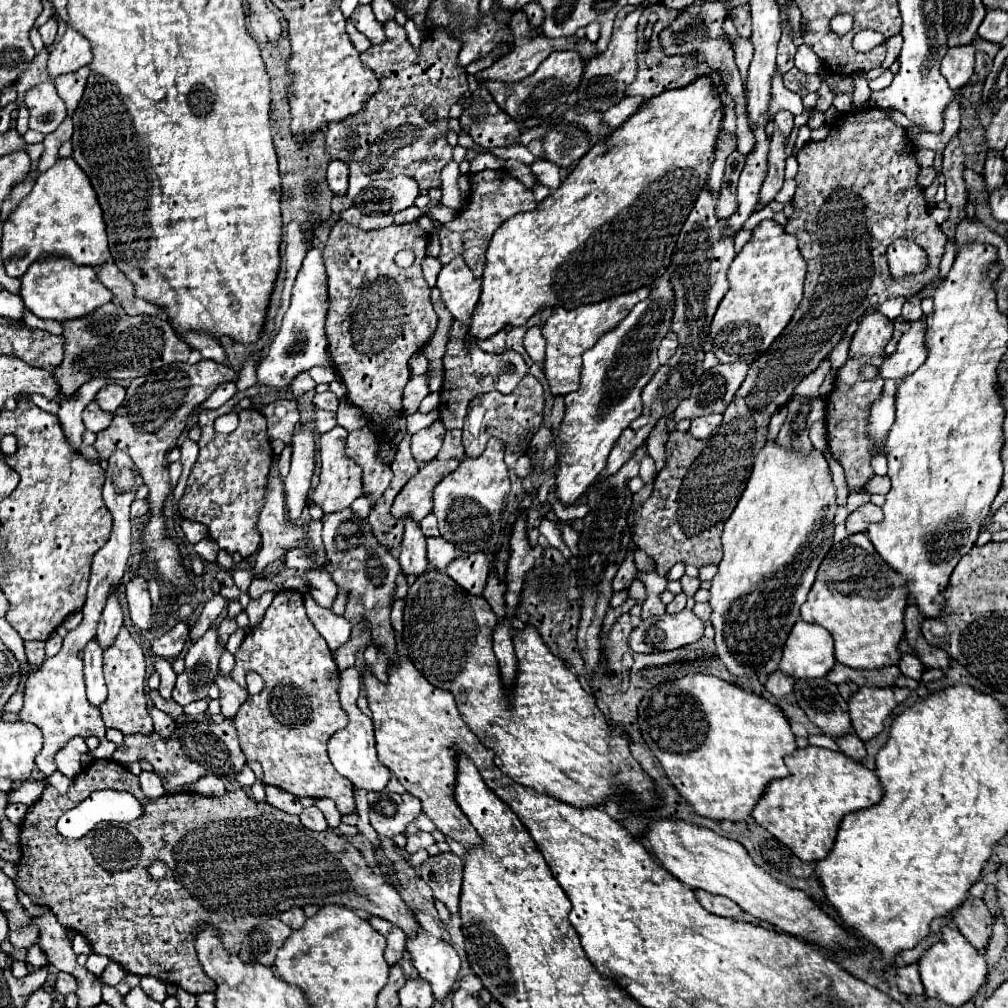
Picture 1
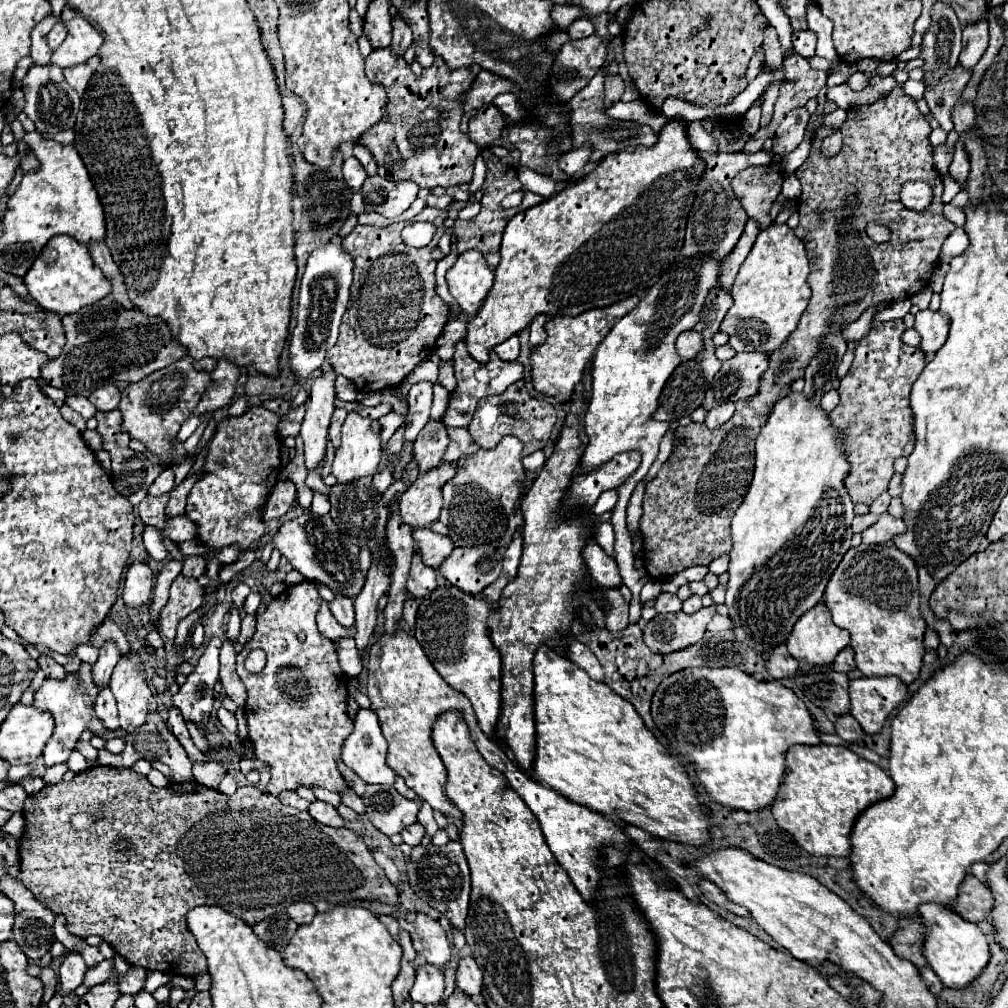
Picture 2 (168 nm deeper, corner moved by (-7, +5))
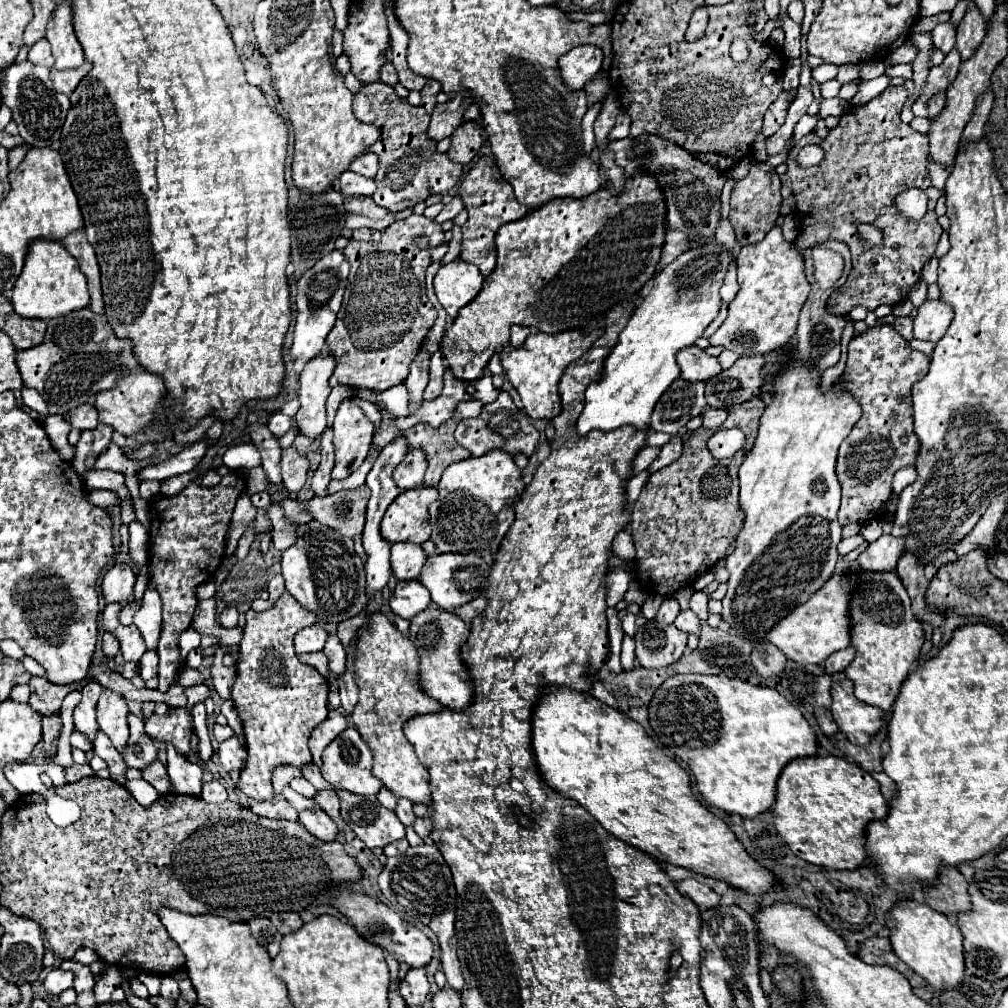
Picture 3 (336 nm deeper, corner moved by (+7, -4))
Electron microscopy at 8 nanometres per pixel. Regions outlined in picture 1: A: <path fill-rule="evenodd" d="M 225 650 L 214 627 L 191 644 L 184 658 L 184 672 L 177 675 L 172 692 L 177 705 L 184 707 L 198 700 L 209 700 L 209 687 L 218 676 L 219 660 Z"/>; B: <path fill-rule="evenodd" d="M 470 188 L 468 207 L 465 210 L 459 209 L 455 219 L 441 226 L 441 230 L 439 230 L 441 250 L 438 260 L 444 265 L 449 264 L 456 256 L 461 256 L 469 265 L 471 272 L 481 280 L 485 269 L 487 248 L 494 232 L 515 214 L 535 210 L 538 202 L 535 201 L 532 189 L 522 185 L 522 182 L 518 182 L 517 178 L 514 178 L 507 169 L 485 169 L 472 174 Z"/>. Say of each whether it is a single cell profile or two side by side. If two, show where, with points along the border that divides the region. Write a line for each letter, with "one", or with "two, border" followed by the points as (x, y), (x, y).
A: one
B: one

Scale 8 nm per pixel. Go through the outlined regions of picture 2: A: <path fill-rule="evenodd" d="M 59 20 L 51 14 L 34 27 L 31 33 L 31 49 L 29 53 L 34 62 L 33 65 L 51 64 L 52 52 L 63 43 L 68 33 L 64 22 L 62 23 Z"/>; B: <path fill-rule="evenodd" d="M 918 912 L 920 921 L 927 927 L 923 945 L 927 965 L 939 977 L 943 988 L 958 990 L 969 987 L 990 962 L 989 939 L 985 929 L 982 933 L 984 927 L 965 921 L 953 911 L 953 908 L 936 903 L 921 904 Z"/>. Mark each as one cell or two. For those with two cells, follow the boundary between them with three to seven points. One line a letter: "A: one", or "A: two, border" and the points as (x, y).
A: two, border (59, 22), (46, 35), (47, 44), (52, 51)
B: one

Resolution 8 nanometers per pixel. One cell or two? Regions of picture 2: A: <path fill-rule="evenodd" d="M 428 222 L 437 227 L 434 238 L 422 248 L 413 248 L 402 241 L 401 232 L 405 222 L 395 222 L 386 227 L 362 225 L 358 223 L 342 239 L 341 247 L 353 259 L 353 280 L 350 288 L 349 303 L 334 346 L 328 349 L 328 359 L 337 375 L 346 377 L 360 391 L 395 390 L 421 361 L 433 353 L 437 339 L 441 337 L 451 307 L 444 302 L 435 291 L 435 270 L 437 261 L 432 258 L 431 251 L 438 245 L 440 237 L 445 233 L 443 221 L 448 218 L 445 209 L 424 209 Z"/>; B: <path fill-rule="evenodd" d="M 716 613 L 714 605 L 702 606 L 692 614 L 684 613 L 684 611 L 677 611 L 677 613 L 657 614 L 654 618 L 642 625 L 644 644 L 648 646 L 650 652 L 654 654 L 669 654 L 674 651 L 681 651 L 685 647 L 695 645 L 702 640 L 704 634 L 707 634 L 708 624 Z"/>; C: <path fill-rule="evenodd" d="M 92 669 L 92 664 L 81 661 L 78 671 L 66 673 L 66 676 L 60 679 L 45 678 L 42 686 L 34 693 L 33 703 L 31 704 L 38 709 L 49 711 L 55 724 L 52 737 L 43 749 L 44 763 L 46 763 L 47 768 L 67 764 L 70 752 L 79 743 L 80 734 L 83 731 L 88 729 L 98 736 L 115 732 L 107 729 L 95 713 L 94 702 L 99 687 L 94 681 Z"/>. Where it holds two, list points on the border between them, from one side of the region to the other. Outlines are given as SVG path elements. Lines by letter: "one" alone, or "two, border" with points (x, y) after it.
A: one
B: one
C: one

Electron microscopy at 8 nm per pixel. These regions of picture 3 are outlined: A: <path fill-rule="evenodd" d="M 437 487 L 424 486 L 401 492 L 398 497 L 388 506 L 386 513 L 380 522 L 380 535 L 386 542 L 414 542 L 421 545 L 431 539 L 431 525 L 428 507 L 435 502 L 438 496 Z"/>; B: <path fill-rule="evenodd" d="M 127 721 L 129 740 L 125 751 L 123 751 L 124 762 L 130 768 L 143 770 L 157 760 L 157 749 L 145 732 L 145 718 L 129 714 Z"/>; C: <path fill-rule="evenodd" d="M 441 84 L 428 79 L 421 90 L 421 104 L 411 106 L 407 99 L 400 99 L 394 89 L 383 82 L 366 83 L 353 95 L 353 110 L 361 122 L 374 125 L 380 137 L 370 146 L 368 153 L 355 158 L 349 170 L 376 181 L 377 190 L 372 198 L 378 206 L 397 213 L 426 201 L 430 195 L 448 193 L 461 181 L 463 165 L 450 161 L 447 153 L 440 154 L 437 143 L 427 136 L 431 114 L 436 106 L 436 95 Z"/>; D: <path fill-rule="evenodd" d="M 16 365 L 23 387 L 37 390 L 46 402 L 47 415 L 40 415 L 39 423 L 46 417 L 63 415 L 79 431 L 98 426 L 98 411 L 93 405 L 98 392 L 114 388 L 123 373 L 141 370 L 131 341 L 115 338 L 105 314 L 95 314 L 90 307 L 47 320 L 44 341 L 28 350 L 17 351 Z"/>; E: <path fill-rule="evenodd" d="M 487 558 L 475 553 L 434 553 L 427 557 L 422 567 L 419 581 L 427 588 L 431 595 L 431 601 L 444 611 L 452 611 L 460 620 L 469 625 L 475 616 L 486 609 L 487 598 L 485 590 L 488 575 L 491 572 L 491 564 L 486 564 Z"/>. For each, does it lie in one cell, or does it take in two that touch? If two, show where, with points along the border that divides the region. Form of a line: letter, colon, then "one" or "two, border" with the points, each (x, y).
A: one
B: one
C: two, border (368, 151), (373, 152), (378, 158), (378, 169), (373, 178)
D: two, border (92, 405), (90, 403), (82, 403), (74, 406), (64, 416)
E: two, border (484, 595), (481, 594), (465, 604), (450, 610)

